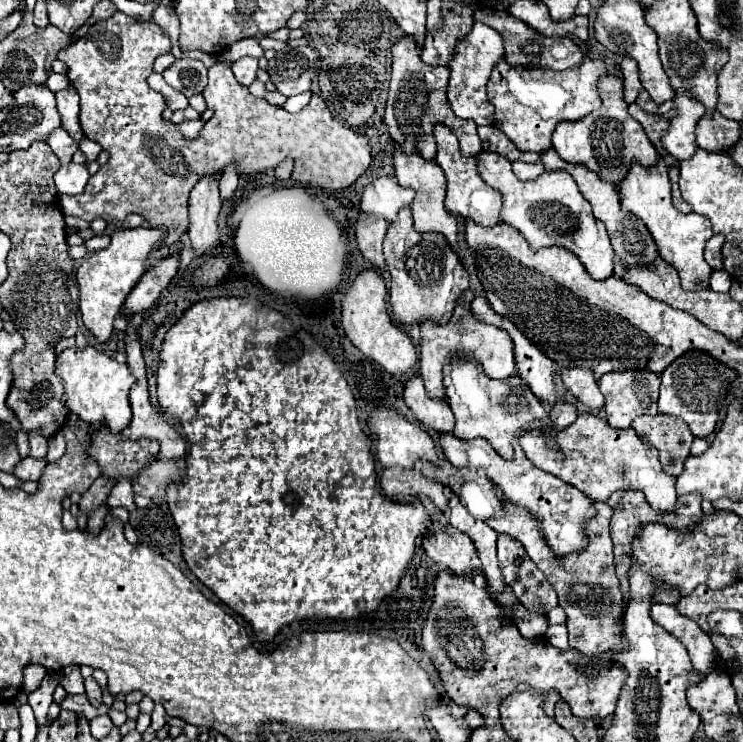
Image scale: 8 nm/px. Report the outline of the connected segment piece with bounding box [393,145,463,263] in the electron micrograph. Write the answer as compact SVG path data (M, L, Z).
M395 145L395 177L399 181L399 185L405 185L407 189L415 191L415 199L413 199L413 221L415 221L415 229L417 233L441 233L449 245L455 249L455 253L459 255L459 261L463 263L461 257L461 247L457 243L457 221L455 217L445 209L443 201L445 201L445 175L441 171L439 165L435 165L435 161L421 161L421 157L417 155L405 155L401 151L401 147Z

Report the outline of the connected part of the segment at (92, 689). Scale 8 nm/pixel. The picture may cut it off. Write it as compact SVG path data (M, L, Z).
M93 677L85 679L85 695L87 695L87 699L89 699L89 703L93 707L101 705L101 687L99 687L99 683Z

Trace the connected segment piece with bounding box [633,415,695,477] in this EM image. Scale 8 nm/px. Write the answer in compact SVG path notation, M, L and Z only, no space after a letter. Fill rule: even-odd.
M667 415L637 417L633 421L633 429L643 441L649 441L659 451L659 461L665 473L677 477L683 471L683 463L695 439L683 421Z

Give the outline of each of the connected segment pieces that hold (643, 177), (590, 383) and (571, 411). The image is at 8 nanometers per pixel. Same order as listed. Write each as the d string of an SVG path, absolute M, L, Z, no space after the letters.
M659 159L659 163L655 167L641 167L641 165L633 163L629 175L625 177L625 181L619 187L619 195L621 195L621 209L633 213L635 217L639 217L645 223L645 227L649 229L649 233L653 235L653 239L657 243L659 257L677 269L683 289L707 291L713 269L709 269L709 265L703 261L703 249L705 249L705 243L713 235L711 223L707 217L701 217L697 213L683 215L673 207L671 183L669 183L667 167L665 167L663 159Z
M563 369L561 379L567 391L571 391L573 397L581 401L589 411L603 409L603 393L597 389L597 383L589 369Z
M557 403L553 409L551 409L551 421L555 423L555 425L559 425L561 429L563 427L567 427L573 419L577 417L577 411L575 411L575 407L571 405L571 403Z

